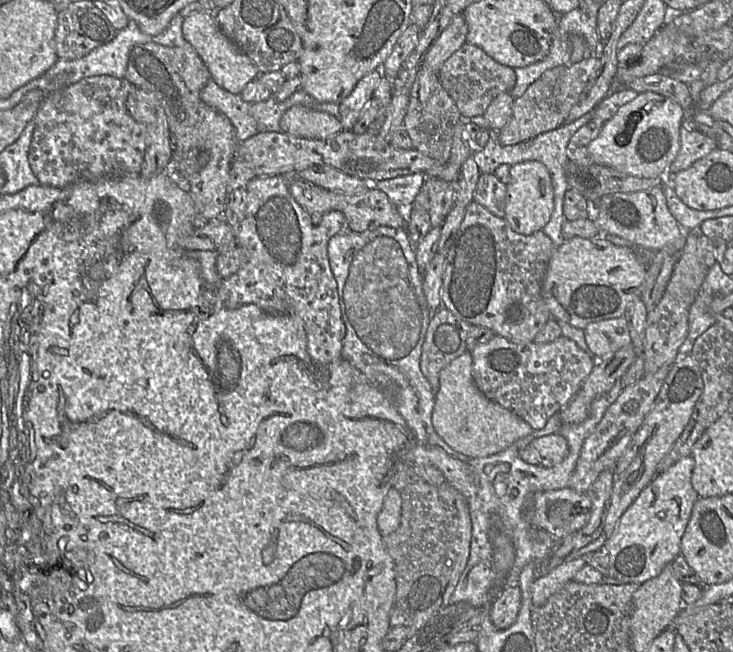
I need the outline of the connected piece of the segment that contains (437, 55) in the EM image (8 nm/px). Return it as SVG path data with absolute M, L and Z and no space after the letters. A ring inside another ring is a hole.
M463 14L455 16L427 51L423 66L432 73L439 71L443 63L466 43L467 23Z

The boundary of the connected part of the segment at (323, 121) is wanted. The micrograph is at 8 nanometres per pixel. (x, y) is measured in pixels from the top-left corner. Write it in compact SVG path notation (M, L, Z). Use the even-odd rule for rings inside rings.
M302 105L290 107L279 125L281 132L307 139L325 139L343 130L339 118Z

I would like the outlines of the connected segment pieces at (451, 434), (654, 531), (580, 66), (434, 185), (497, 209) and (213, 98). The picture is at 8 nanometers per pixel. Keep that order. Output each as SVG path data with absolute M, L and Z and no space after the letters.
M464 352L445 366L439 375L432 424L437 434L455 451L469 457L487 457L505 450L534 430L521 417L488 399L476 386L472 354Z
M687 456L666 471L656 474L623 513L612 535L604 544L609 554L608 568L612 578L624 583L642 584L659 575L664 567L680 554L681 539L690 520L694 503L699 497L691 484L694 464L693 457Z
M590 56L578 63L570 63L556 83L547 83L542 79L532 83L522 96L514 99L512 116L508 124L497 132L500 143L505 146L515 145L564 124L586 87L597 78L599 68L600 58Z
M427 178L422 186L427 190L428 213L432 227L440 227L452 209L455 199L454 184L438 178Z
M481 173L473 201L487 208L493 215L504 218L507 186L494 174Z
M210 80L201 90L200 98L230 121L239 143L258 133L256 121L250 114L252 103L243 101L239 95Z

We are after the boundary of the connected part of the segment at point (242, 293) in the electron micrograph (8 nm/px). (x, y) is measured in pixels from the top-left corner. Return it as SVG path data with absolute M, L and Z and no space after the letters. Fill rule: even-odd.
M291 175L256 176L246 185L235 190L228 196L222 219L231 227L237 247L241 247L246 251L247 262L237 272L223 279L218 285L218 292L224 306L229 309L236 309L246 304L254 304L270 314L283 314L298 317L302 321L304 327L306 347L310 358L318 364L329 364L342 357L342 346L346 334L346 327L342 318L337 282L333 276L328 259L328 243L333 236L347 229L346 219L339 211L329 211L322 216L319 224L314 224L311 215L290 195L289 184L292 179L293 177Z

